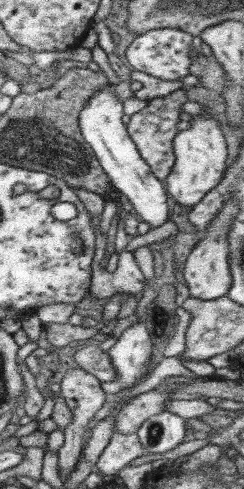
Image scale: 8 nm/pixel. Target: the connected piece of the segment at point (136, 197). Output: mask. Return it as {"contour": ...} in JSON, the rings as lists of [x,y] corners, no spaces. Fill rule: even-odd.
{"contour":[[[107,85],[107,88],[99,88],[95,94],[89,96],[89,100],[80,112],[79,127],[84,140],[95,152],[101,168],[105,170],[115,191],[119,191],[129,199],[135,211],[149,223],[149,227],[159,227],[168,218],[167,193],[163,181],[156,179],[154,173],[151,173],[149,165],[141,157],[123,123],[125,117],[123,104],[124,101],[115,95],[112,87]]]}

